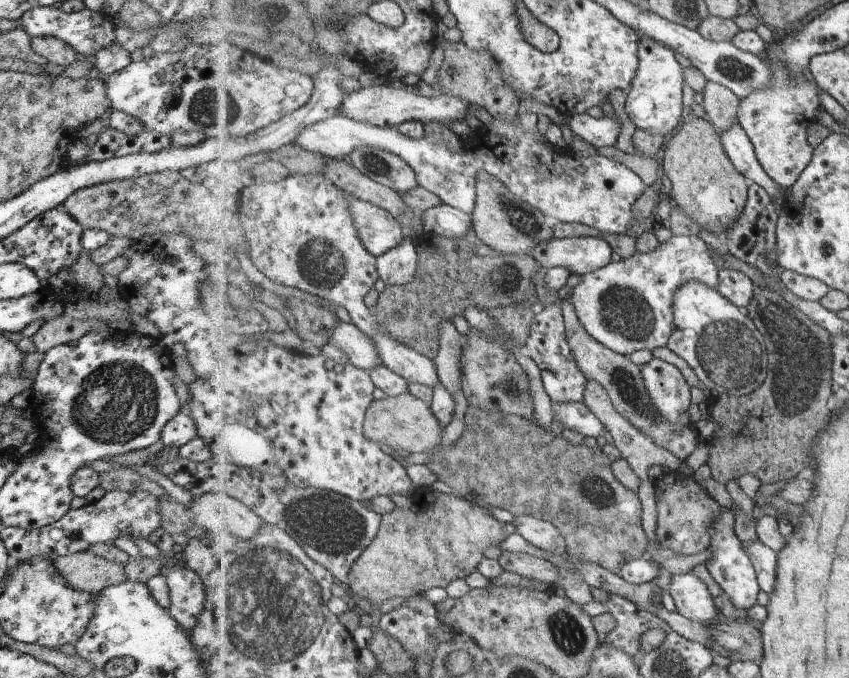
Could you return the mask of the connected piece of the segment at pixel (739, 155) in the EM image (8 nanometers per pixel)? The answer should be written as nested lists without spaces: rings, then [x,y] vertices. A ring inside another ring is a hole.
[[[738,120],[732,124],[730,129],[719,130],[719,134],[725,152],[733,164],[749,179],[750,183],[755,182],[766,188],[773,200],[783,196],[783,188],[760,165],[753,143]]]

